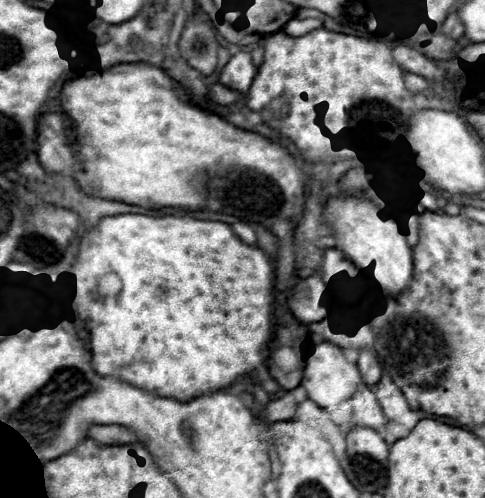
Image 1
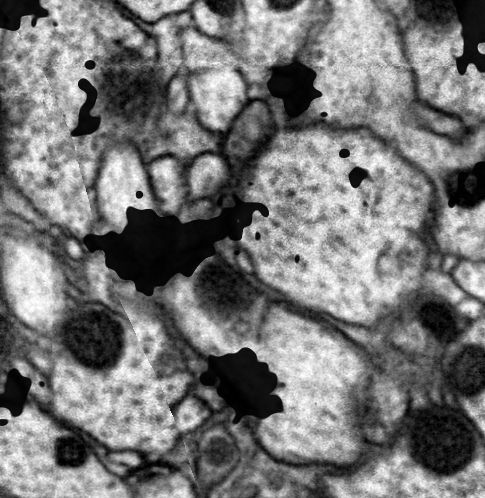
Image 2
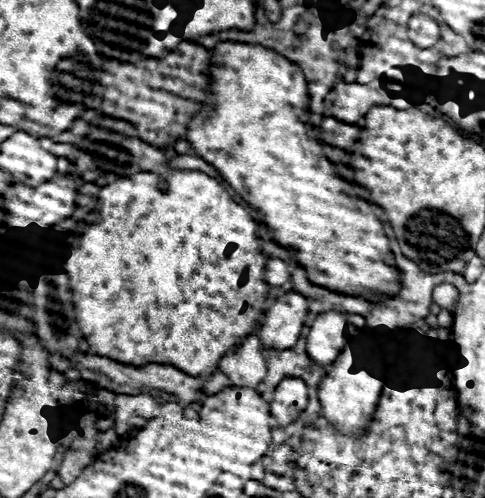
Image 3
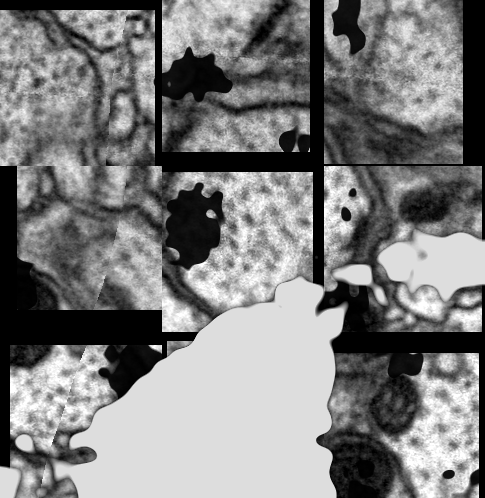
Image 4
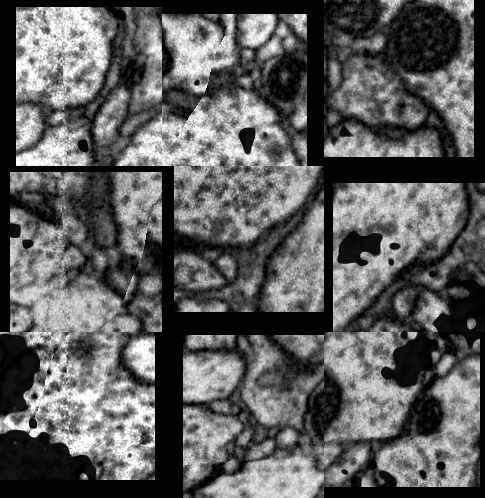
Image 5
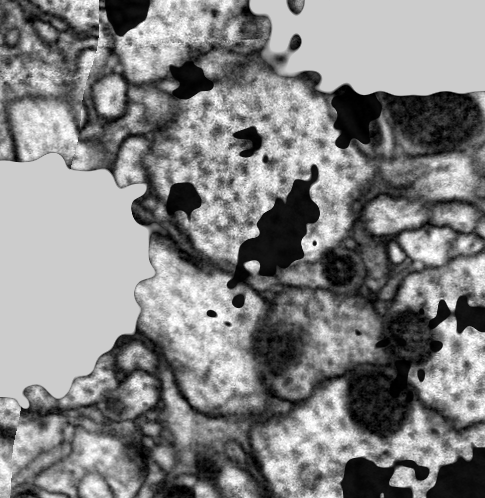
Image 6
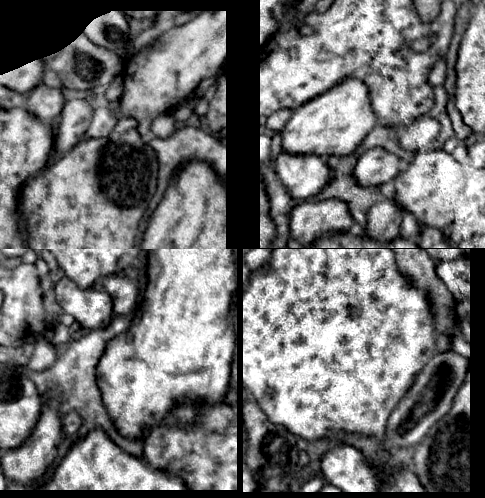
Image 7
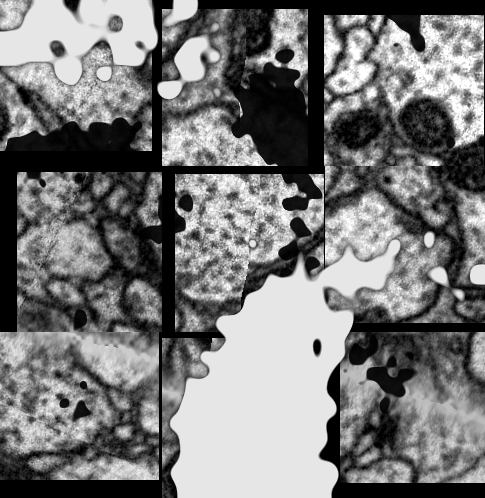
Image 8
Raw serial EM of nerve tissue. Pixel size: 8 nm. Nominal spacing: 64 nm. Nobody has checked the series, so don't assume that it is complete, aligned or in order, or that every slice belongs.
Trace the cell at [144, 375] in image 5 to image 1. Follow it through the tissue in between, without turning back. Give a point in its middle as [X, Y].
[375, 243]

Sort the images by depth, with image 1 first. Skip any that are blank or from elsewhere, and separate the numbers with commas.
1, 2, 8, 5, 4, 3, 7, 6

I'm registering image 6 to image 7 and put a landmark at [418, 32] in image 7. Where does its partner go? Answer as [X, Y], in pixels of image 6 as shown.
[0, 30]

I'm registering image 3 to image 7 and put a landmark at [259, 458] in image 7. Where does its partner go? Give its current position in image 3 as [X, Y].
[121, 142]

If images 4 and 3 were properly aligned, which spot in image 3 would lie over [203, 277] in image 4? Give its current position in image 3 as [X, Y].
[232, 224]

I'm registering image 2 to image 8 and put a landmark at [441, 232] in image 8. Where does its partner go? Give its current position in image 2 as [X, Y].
[354, 439]

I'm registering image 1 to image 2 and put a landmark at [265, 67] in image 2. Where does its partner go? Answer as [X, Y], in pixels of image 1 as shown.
[298, 421]

